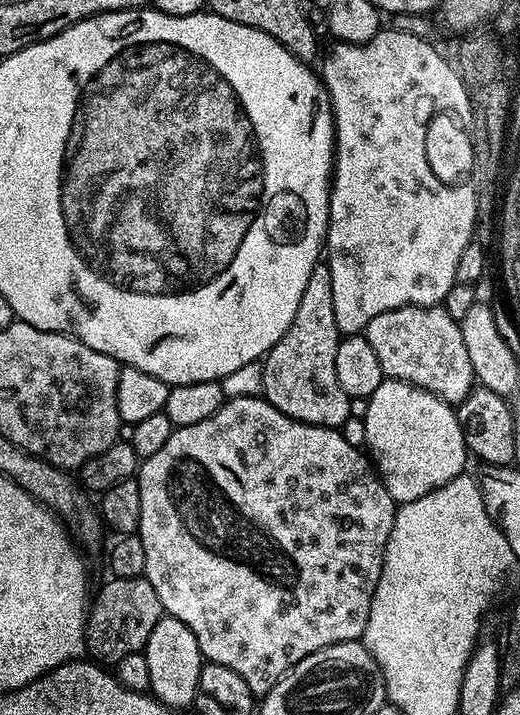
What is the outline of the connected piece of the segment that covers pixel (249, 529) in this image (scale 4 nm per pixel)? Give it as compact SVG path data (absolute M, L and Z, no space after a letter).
M259 396L225 399L223 406L210 414L210 418L194 422L194 426L173 427L170 439L163 444L162 450L140 461L135 479L138 482L138 494L142 494L138 535L146 549L143 579L154 586L161 609L167 615L178 618L178 622L186 622L186 626L190 626L194 638L198 638L205 661L234 670L234 674L239 674L246 686L250 686L253 697L263 698L287 672L292 671L293 666L302 662L302 658L326 646L363 637L398 505L376 475L371 459L361 449L350 446L350 442L346 442L337 429L304 424L301 420L282 414L282 410Z

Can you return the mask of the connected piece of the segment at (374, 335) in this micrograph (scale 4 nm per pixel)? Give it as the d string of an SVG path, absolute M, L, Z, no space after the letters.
M411 304L405 308L386 310L386 314L378 314L378 318L369 322L366 335L370 346L374 346L374 354L378 354L378 362L387 379L418 386L453 406L459 406L472 393L474 377L470 353L466 350L466 342L462 342L460 321L450 318L450 314L442 306L416 308Z

